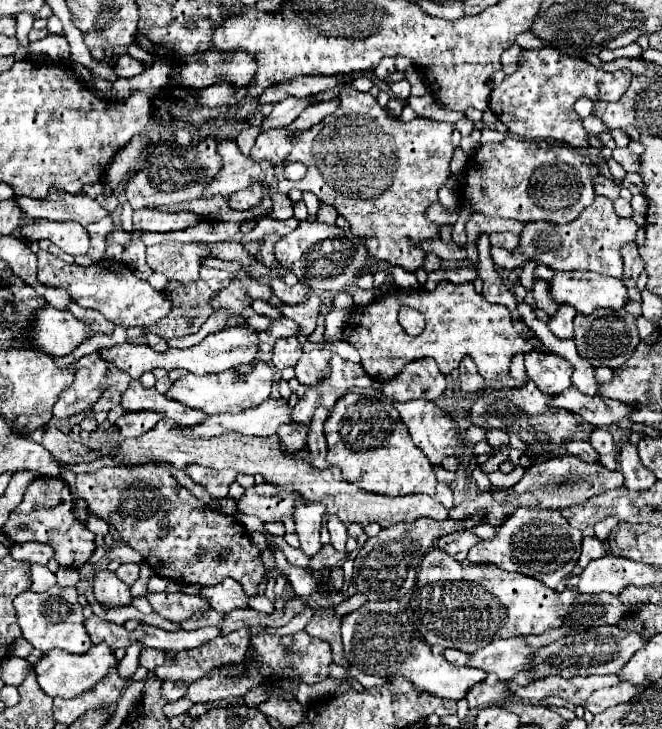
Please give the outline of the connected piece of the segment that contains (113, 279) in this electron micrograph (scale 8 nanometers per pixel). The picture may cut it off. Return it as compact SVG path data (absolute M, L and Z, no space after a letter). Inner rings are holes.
M39 252L39 282L53 288L63 288L73 302L85 308L93 308L101 312L109 322L131 328L131 326L149 326L161 318L165 318L171 312L171 302L163 292L157 292L149 286L149 282L139 280L131 270L119 266L119 270L113 270L113 262L105 266L91 264L91 266L79 266L79 264L67 264L65 260Z

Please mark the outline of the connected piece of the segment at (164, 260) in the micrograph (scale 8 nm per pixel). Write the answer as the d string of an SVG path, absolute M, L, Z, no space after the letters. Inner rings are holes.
M163 242L147 248L147 264L165 274L171 282L191 284L199 280L199 268L205 258L213 258L209 246L205 244L181 244L181 242Z

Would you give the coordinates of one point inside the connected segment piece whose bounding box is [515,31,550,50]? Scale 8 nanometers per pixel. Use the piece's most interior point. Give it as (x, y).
(527, 40)

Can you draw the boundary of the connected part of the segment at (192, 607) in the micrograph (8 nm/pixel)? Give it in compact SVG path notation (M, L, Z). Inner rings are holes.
M181 592L147 594L147 600L159 616L163 616L171 622L177 622L177 624L181 624L183 620L187 620L195 612L209 610L209 602L203 600L201 596L187 596L187 594L181 594Z

